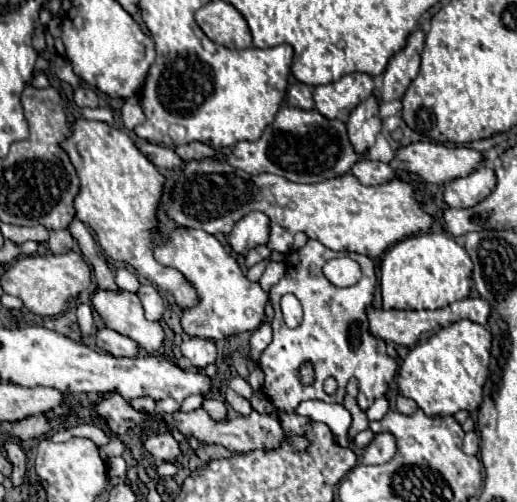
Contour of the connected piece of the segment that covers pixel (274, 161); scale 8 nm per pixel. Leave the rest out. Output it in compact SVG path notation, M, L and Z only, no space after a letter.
M291 105L279 109L275 121L263 131L257 141L239 141L227 163L247 171L249 175L273 173L297 183L319 183L345 175L353 163L365 159L363 153L357 153L347 137L347 127L343 121L327 119L317 109L303 111Z

